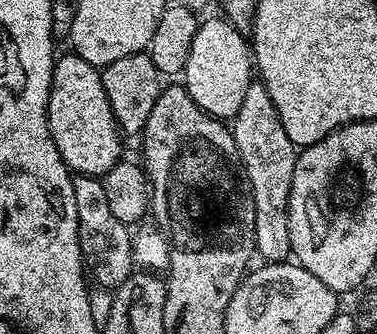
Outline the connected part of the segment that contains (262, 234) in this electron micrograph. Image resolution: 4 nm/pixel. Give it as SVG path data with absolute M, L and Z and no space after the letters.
M259 82L246 86L246 94L238 114L230 121L232 137L238 146L238 154L242 158L244 178L249 192L254 198L254 238L259 259L264 262L284 262L292 251L290 242L290 226L288 225L288 203L294 178L294 166L298 155L297 145L290 142L290 134L286 134L286 126L282 126L282 118L274 106L274 98L270 98L270 90Z

